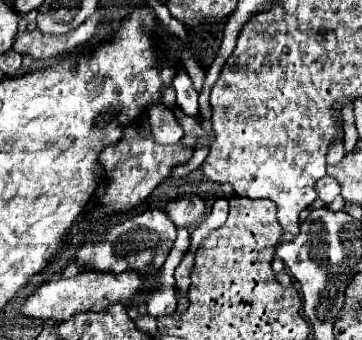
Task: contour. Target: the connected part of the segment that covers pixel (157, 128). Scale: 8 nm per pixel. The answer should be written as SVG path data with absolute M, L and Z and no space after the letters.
M155 102L155 106L149 106L147 118L157 144L177 144L181 140L183 128L175 120L173 110L167 108L163 102Z

